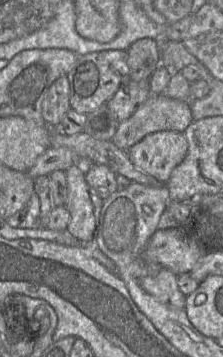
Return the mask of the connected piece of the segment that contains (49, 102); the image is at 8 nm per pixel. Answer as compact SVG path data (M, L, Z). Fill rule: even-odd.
M66 75L56 79L42 101L42 117L48 126L57 126L71 109L69 81Z

